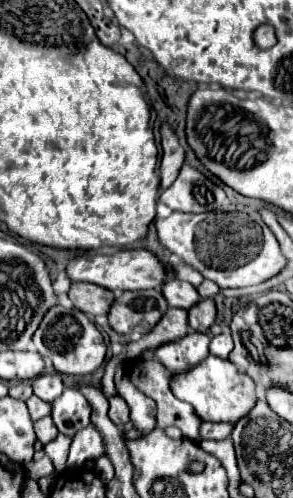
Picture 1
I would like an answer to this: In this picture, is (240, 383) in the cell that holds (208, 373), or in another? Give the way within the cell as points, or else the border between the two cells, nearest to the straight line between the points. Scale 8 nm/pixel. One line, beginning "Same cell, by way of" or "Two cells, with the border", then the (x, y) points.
Same cell, by way of (224, 382)

